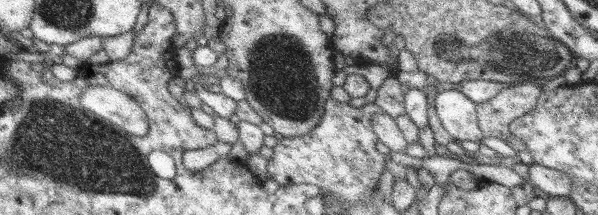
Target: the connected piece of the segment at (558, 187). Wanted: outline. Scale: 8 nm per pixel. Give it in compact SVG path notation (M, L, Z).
M532 163L528 165L528 182L533 184L535 191L546 198L567 198L572 189L571 179L558 170Z

